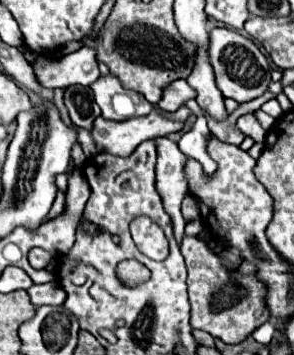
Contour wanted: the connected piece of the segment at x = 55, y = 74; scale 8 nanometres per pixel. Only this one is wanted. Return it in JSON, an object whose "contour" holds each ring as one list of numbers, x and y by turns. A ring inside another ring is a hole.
{"contour":[[19,45,19,51,33,67,33,73,41,87,57,89,69,85,91,85,99,77,97,69,97,51,93,47,81,47,71,55,63,55,53,63,37,65,39,53,27,49,27,45]]}

